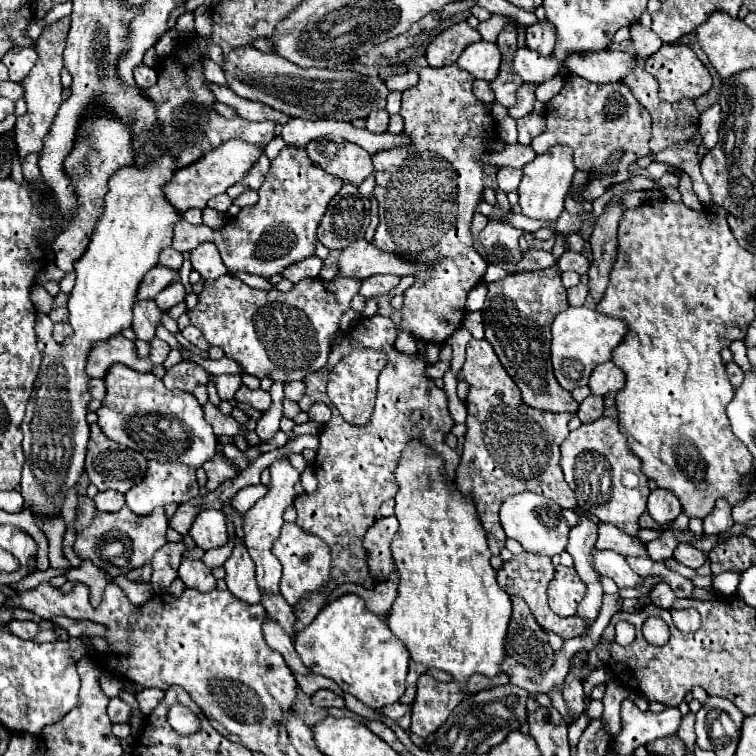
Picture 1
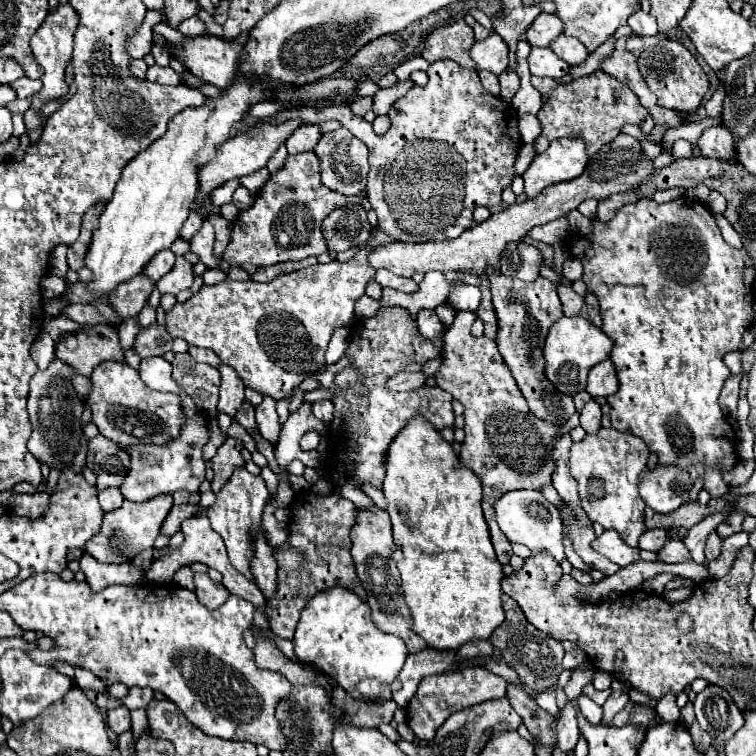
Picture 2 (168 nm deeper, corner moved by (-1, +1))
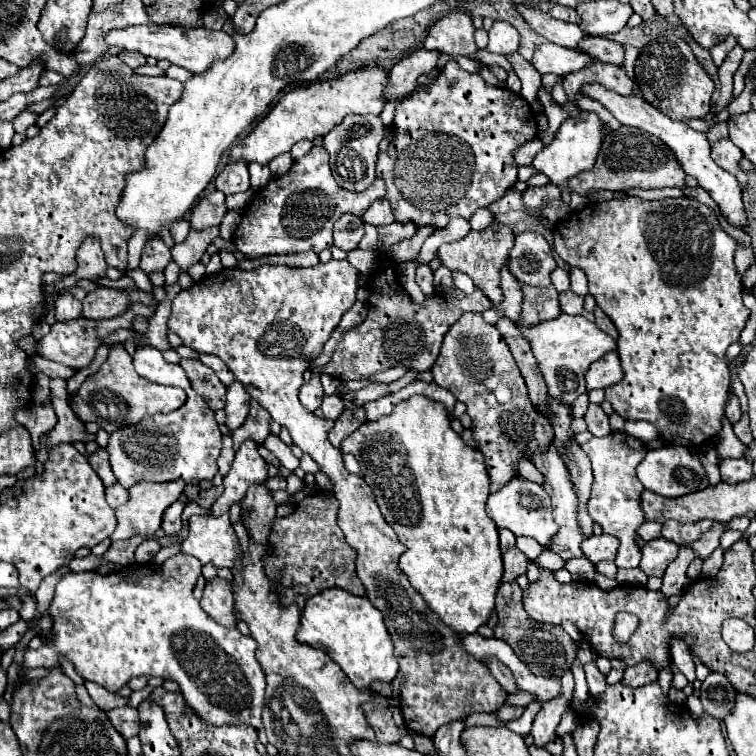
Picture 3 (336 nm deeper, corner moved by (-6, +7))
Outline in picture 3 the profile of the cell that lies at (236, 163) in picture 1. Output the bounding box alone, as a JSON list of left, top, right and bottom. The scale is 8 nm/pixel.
[232,67,388,165]

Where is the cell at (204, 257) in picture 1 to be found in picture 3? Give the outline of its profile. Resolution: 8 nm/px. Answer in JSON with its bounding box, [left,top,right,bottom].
[190,191,226,231]

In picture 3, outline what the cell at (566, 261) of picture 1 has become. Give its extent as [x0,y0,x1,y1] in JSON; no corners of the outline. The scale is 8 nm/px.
[570,269,588,297]

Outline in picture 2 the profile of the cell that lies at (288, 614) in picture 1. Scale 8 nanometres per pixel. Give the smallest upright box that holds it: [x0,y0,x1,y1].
[253,529,277,599]

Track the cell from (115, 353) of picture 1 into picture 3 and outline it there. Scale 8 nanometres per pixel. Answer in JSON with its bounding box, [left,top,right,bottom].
[36,303,154,369]

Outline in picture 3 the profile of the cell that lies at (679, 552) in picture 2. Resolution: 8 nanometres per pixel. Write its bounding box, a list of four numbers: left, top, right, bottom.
[640,537,680,577]

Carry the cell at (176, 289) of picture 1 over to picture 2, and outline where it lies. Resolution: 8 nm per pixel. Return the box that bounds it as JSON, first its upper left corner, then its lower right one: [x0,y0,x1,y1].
[157,257,193,295]

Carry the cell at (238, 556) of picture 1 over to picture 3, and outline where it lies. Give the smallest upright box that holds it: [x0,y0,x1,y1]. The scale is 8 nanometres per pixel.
[212,439,268,517]

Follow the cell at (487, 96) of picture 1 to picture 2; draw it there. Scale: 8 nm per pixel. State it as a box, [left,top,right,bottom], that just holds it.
[479,73,499,95]

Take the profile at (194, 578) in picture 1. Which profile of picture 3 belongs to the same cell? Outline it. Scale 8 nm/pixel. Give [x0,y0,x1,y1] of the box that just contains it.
[200,579,236,629]

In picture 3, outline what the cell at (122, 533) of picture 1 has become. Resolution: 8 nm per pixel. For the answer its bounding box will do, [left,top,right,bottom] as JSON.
[112,479,186,541]

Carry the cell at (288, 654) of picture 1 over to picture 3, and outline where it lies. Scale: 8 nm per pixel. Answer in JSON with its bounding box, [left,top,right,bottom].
[182,513,240,569]

